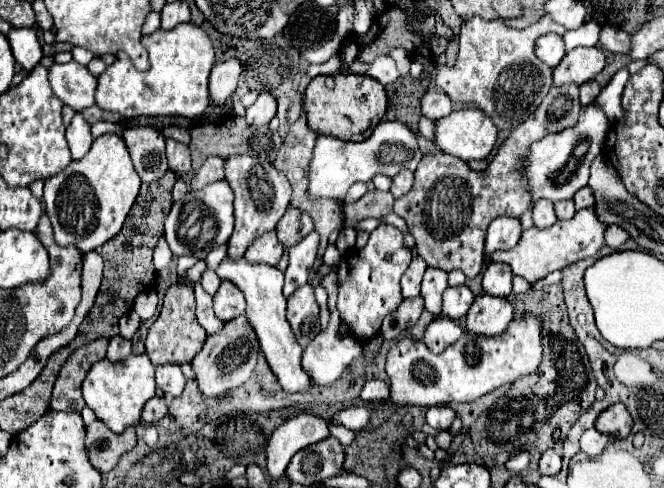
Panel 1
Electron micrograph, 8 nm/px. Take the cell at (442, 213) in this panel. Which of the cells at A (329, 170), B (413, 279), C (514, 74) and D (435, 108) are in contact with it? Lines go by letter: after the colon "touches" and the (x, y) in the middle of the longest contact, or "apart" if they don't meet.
A: touches (418, 163)
B: touches (423, 260)
C: touches (535, 110)
D: apart

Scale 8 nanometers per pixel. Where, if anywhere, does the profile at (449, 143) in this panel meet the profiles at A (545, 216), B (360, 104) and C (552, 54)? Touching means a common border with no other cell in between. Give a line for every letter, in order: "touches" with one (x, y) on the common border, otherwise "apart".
A: apart
B: apart
C: apart

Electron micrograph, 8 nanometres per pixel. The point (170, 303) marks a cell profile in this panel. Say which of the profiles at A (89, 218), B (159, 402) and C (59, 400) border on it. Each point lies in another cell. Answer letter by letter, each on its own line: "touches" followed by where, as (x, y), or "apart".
A: apart
B: apart
C: apart

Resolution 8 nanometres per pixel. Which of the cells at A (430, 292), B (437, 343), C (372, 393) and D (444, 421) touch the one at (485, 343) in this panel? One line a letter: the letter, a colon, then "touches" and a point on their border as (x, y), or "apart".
A: apart
B: touches (444, 349)
C: touches (388, 393)
D: touches (437, 405)

